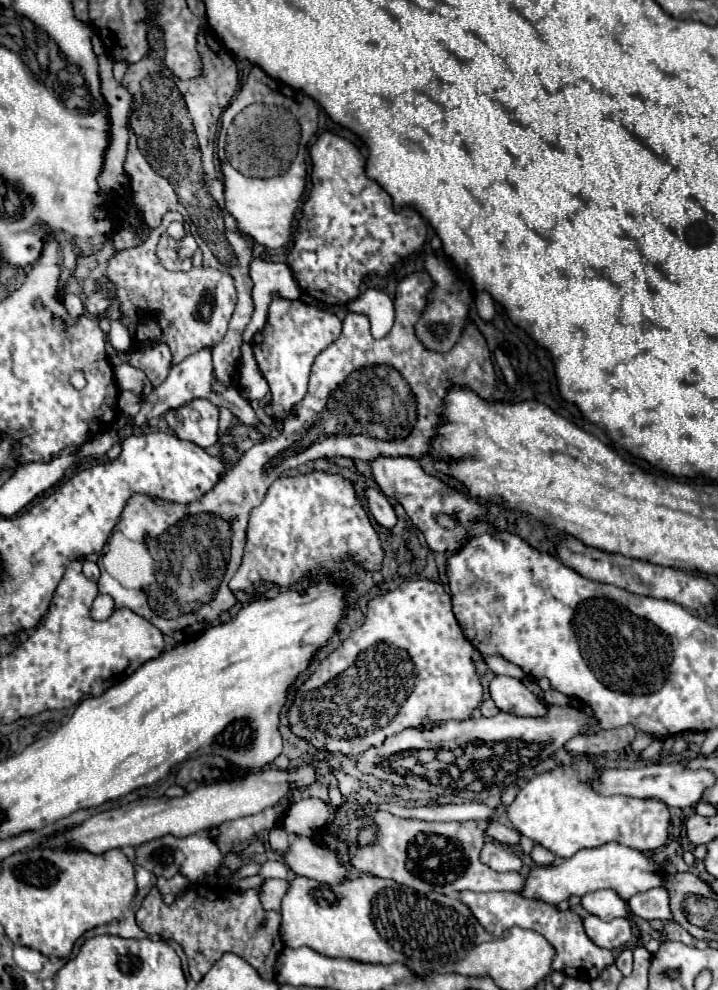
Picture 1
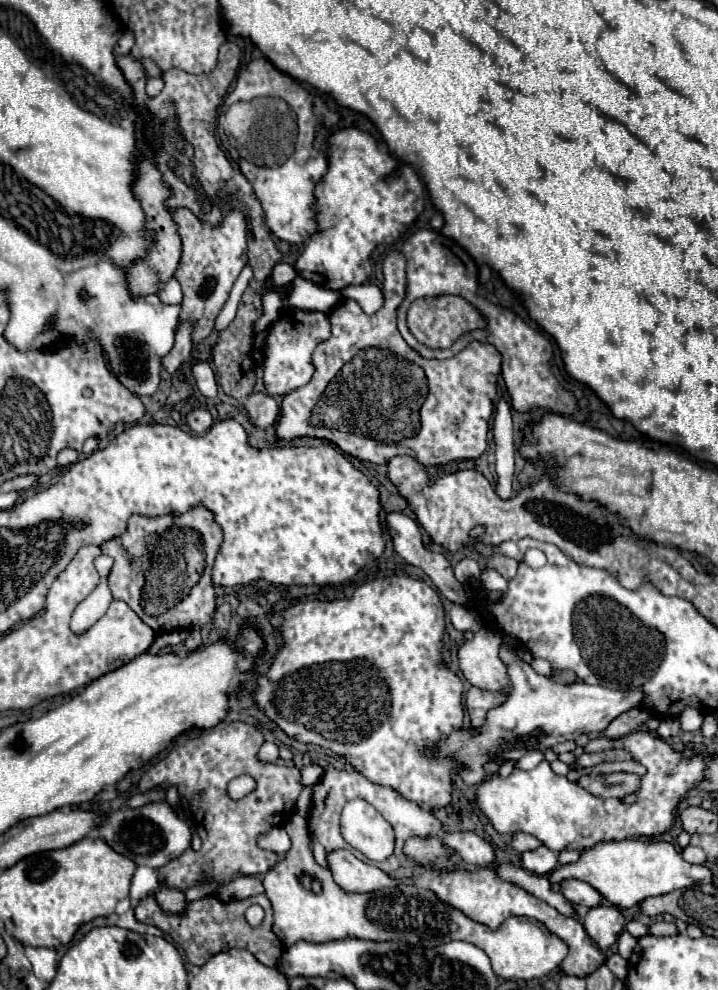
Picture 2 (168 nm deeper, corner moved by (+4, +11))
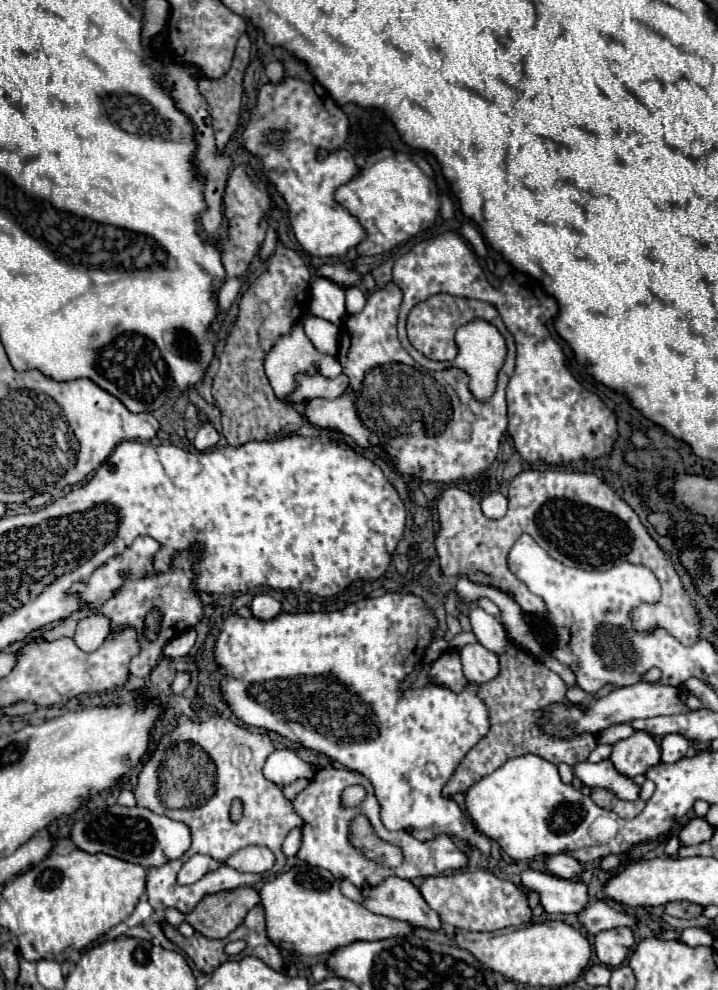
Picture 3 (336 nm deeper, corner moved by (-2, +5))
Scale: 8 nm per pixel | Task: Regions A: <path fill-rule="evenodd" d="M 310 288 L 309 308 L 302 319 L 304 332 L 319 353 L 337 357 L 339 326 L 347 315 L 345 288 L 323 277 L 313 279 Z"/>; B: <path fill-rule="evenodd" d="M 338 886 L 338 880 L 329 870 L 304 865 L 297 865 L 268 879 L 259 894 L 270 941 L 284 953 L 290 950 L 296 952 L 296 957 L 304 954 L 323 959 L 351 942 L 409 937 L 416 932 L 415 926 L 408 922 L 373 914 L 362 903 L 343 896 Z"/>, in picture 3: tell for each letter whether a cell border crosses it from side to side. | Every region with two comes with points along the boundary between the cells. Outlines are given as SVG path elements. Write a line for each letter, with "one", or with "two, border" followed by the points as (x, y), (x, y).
A: two, border (305, 316), (307, 314), (314, 314), (338, 327)
B: one

